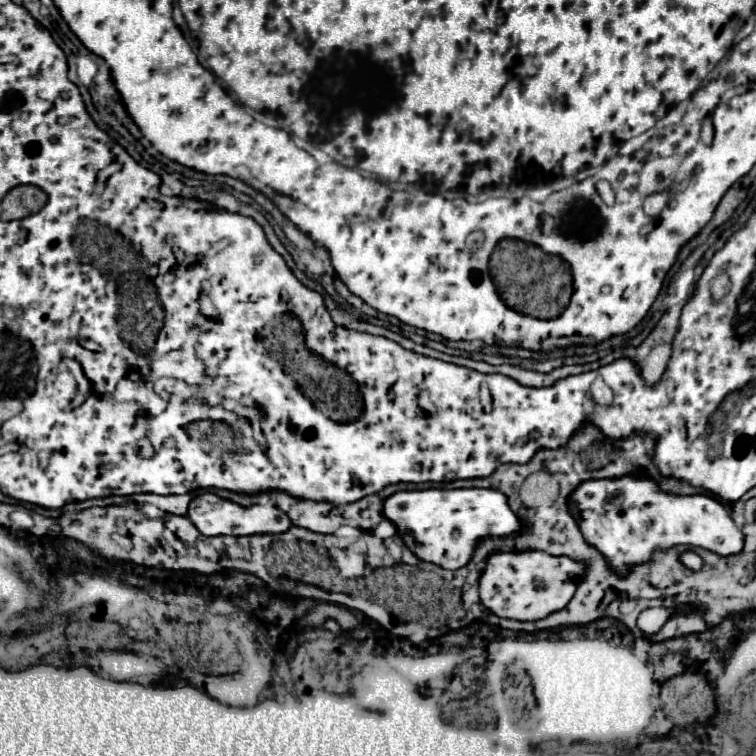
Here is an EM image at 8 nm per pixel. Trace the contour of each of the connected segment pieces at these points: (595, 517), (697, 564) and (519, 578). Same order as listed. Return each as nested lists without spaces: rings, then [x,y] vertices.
[[[640,474],[582,482],[570,494],[570,514],[576,518],[584,538],[606,554],[618,572],[626,572],[636,562],[646,562],[652,550],[674,544],[700,546],[720,556],[738,554],[744,546],[744,534],[728,514],[710,514],[710,506],[698,506],[698,494],[664,494],[652,478]]]
[[[692,550],[682,552],[682,554],[678,556],[678,560],[680,560],[680,564],[684,564],[684,566],[686,566],[688,570],[692,570],[692,572],[702,570],[702,566],[704,566],[704,560],[702,560],[696,552],[692,552]]]
[[[540,550],[494,552],[486,560],[478,592],[482,604],[496,616],[514,620],[536,620],[536,618],[546,618],[556,610],[562,610],[574,596],[572,590],[578,588],[584,576],[586,576],[586,564],[576,562],[568,556],[550,556]]]

